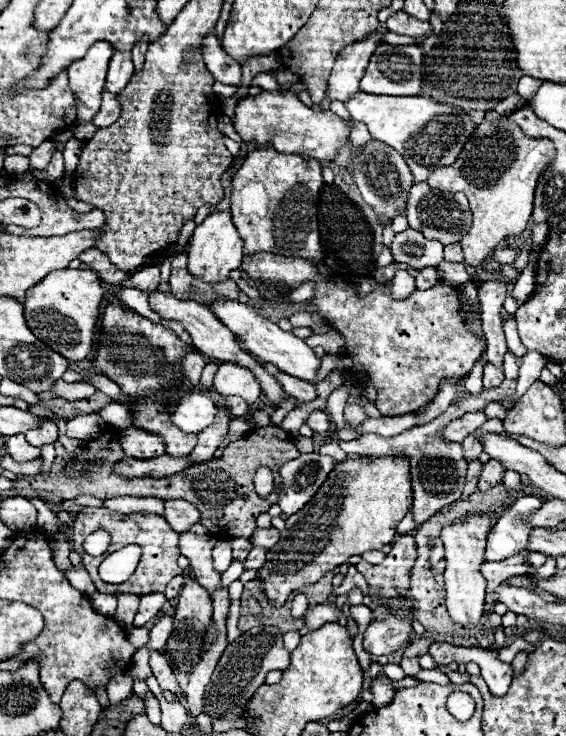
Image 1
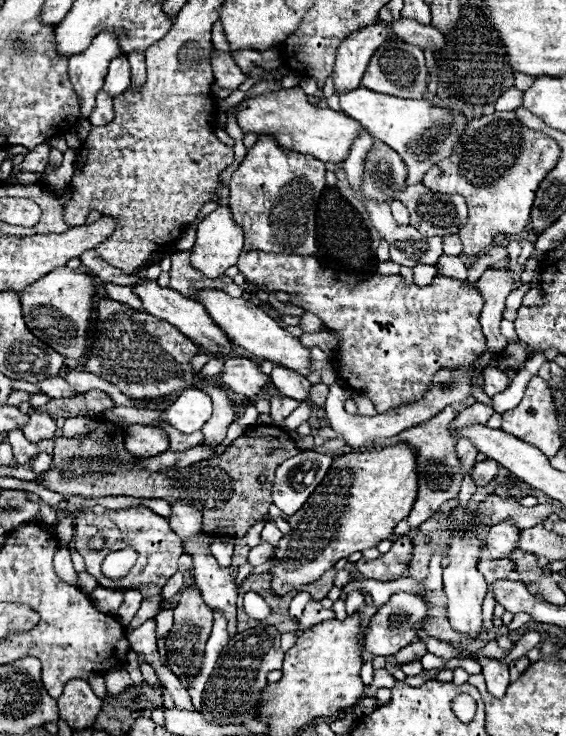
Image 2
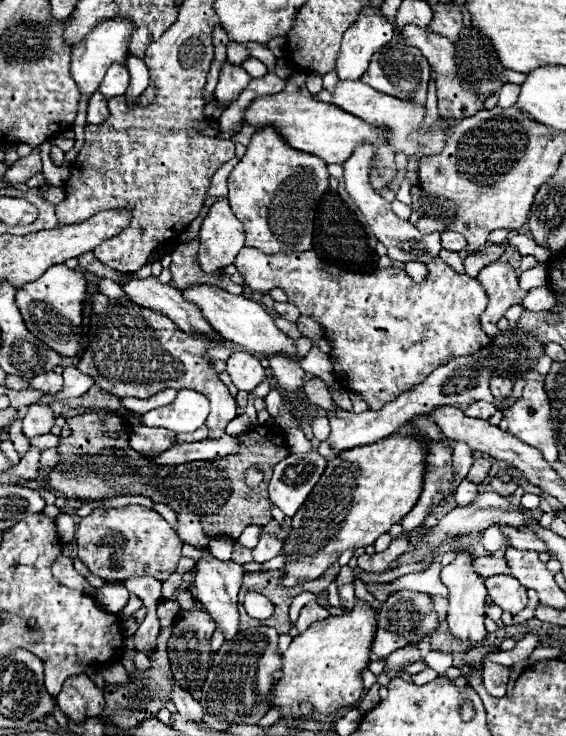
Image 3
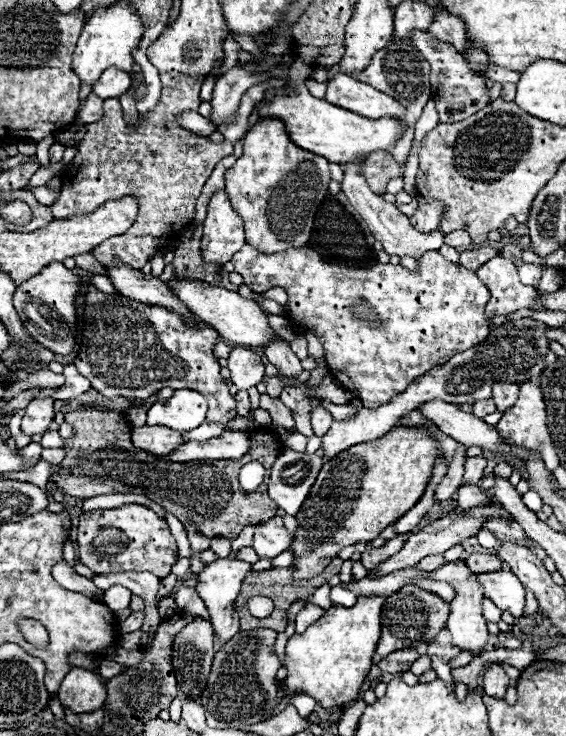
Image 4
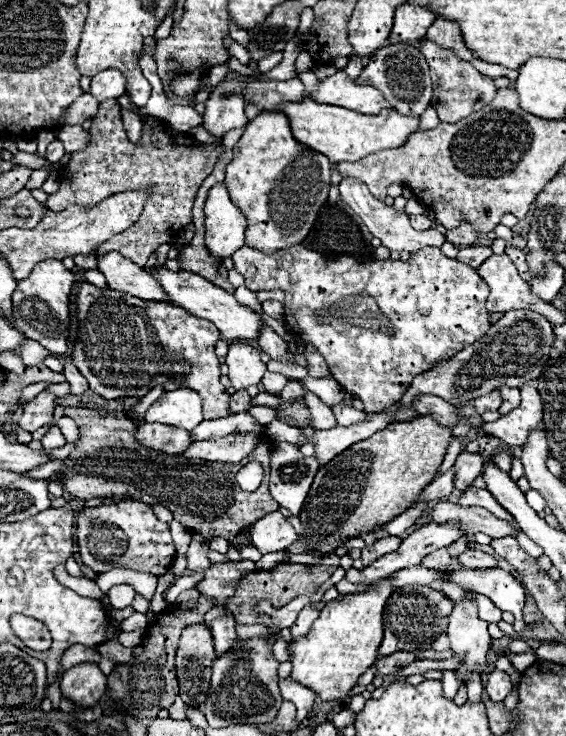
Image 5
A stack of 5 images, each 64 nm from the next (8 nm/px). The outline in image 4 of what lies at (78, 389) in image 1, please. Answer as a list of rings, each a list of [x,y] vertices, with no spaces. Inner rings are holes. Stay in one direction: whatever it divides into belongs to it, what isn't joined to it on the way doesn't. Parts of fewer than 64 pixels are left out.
[[[40,370],[30,374],[26,380],[18,380],[16,384],[6,388],[6,394],[2,400],[10,400],[12,396],[30,390],[30,388],[60,388],[64,384],[64,376],[62,374],[54,374],[50,370]]]

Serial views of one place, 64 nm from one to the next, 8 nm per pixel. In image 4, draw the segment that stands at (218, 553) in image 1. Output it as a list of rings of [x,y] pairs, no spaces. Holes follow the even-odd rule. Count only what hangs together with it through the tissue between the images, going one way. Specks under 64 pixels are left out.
[[[212,538],[210,550],[212,550],[218,558],[228,558],[232,546],[230,546],[230,540],[228,540],[228,538]]]

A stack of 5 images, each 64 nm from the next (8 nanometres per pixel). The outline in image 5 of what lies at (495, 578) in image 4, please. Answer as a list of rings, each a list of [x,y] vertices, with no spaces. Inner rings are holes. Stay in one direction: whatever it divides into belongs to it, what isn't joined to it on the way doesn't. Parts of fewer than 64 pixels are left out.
[[[504,568],[490,570],[452,570],[448,580],[466,590],[474,590],[478,594],[488,596],[502,612],[512,612],[516,620],[522,618],[524,608],[524,588],[522,584]]]

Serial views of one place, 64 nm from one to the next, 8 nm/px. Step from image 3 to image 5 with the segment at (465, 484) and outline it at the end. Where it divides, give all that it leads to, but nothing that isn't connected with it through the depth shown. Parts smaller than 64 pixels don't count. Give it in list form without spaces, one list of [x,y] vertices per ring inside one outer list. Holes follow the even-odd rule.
[[[468,486],[468,488],[462,492],[458,504],[460,504],[460,506],[482,506],[482,508],[490,510],[494,516],[498,516],[498,518],[502,518],[502,520],[508,520],[508,522],[516,524],[514,518],[512,518],[502,506],[498,506],[498,502],[494,500],[494,496],[492,496],[488,490],[484,490],[484,488]]]

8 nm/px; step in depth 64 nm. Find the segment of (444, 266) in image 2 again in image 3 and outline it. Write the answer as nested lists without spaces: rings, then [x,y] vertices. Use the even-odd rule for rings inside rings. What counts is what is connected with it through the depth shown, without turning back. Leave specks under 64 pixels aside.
[[[442,250],[440,252],[440,258],[454,270],[454,272],[458,272],[458,274],[464,274],[464,264],[462,264],[462,258],[460,258],[460,254],[456,254],[456,252],[446,252],[446,250]]]

